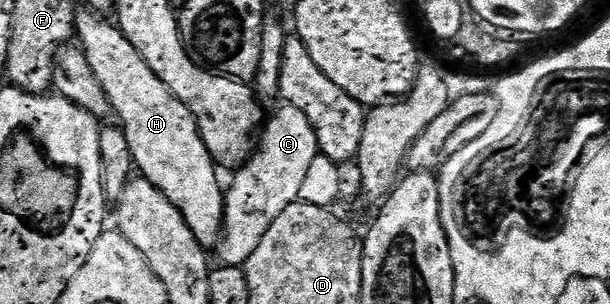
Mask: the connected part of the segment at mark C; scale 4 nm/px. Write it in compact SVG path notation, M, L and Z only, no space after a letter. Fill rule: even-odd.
M283 104L270 120L271 117L262 129L257 151L232 175L235 177L231 180L231 188L229 184L225 192L223 235L219 238L217 253L218 263L229 268L246 265L249 254L257 250L269 226L273 226L287 207L297 203L309 166L313 158L321 154L317 134L301 110L292 104Z

